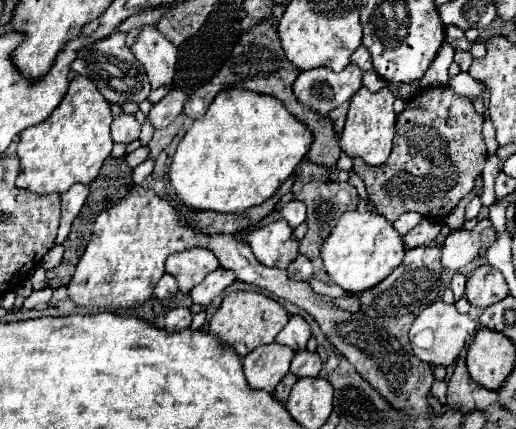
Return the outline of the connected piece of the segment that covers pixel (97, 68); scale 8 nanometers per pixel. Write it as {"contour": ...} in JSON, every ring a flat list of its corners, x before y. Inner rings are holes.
{"contour":[[116,31,108,39,90,43,84,49,80,49,76,61,72,63,72,71,88,77,108,103,116,103,116,105,124,105,126,101,142,103,150,93,146,71,130,51,130,47,126,47,126,33,122,31]]}

